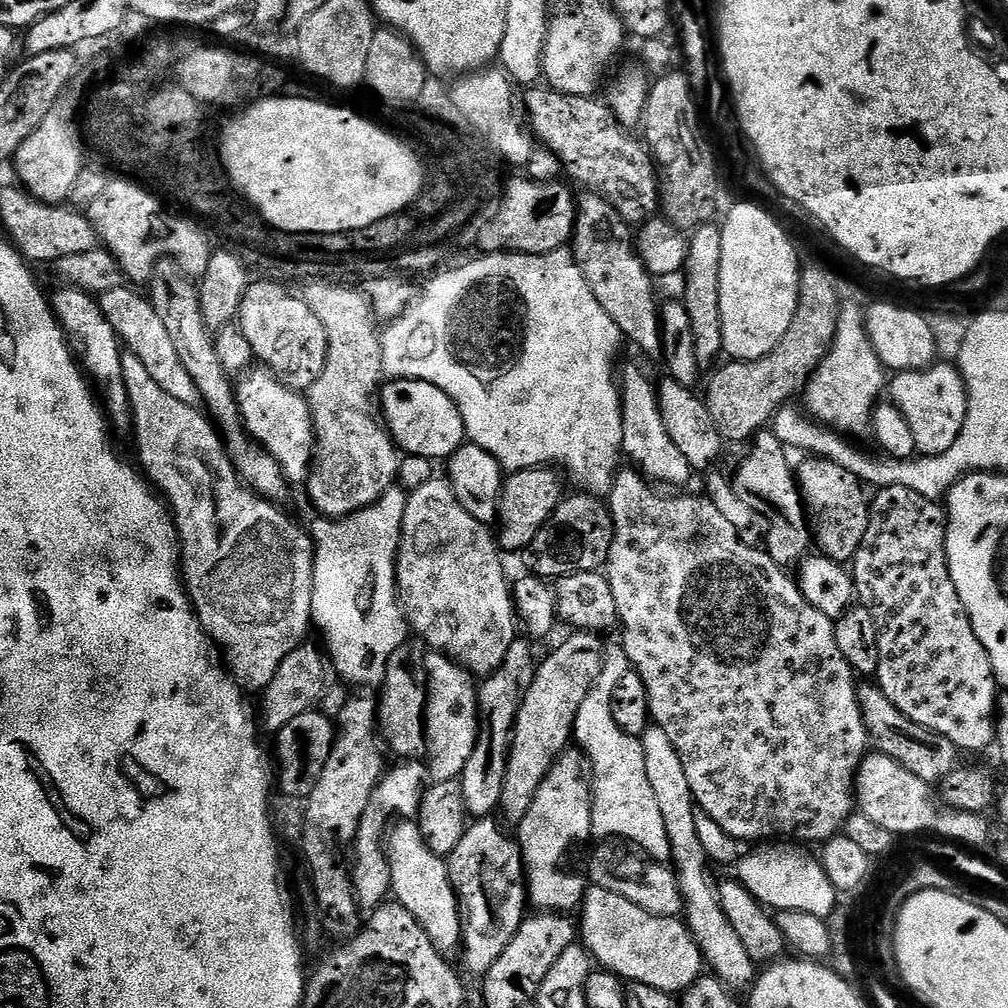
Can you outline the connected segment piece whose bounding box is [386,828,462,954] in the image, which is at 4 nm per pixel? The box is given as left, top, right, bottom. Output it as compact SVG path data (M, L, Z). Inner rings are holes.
M400 828L394 832L391 833L386 851L389 855L388 866L392 871L391 895L395 903L402 905L420 923L420 928L441 954L449 954L455 948L457 951L462 944L460 901L452 889L447 863L427 850L421 851L421 856L408 856L412 848L408 845L407 830Z

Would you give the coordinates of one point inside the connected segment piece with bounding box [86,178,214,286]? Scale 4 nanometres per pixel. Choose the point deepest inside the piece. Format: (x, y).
(137, 231)

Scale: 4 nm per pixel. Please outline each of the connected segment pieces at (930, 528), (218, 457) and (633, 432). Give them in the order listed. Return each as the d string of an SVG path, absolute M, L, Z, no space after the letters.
M906 486L882 488L875 495L870 500L866 534L862 534L862 542L858 546L856 556L850 561L852 583L856 585L856 600L868 609L876 623L878 666L874 677L875 683L882 690L882 694L886 694L886 698L890 698L890 702L894 702L894 706L898 706L898 710L902 710L902 714L906 714L906 718L910 718L910 722L918 722L918 726L922 726L942 738L950 738L950 742L954 742L954 746L961 753L984 752L991 744L993 747L996 740L996 721L998 719L998 691L996 692L996 688L998 689L998 681L992 669L990 658L986 654L982 642L978 642L970 618L958 598L954 578L950 578L950 566L944 545L945 509L937 501L922 498L922 494L918 494L918 490L906 490Z
M131 354L121 355L121 372L124 379L126 390L126 398L128 406L132 411L131 431L136 431L136 452L140 455L139 467L142 469L143 475L146 477L149 485L166 501L171 514L172 521L176 523L176 534L180 541L180 559L178 567L182 573L182 583L184 591L187 593L188 601L192 604L192 611L196 614L196 620L200 623L201 629L209 641L212 640L220 647L220 652L224 655L227 671L241 689L245 693L255 694L263 693L265 686L274 678L274 674L278 674L278 666L282 666L282 658L286 658L286 654L290 654L290 650L294 650L299 644L305 643L304 636L313 627L312 622L312 537L307 531L304 532L298 525L292 524L291 520L282 512L279 512L277 505L273 501L263 499L252 492L249 488L241 486L239 483L224 480L228 476L229 469L227 467L216 469L212 464L226 464L227 453L224 446L220 443L219 437L216 435L215 429L205 420L199 411L195 412L192 404L184 404L180 400L170 398L170 394L166 394L166 390L162 390L160 386L152 378L146 370L146 366L142 366L142 362L137 356Z
M622 364L618 368L618 387L622 406L623 455L627 459L629 456L636 463L633 464L635 471L657 485L680 484L683 480L690 479L691 476L694 476L693 468L688 465L686 458L682 458L678 446L674 446L670 434L666 434L666 424L662 422L660 413L657 387L644 377L644 372L638 365Z

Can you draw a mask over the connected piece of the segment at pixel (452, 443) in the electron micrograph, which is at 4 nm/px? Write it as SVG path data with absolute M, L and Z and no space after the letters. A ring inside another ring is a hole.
M389 379L379 389L378 412L393 444L409 456L425 456L433 462L444 462L465 443L464 419L456 403L430 382Z

